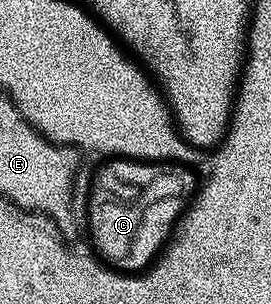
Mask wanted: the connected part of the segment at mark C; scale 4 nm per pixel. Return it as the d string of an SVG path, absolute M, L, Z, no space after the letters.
M95 147L89 148L87 155L74 185L74 216L81 242L86 242L85 250L112 273L120 277L146 278L152 269L160 266L171 248L175 248L185 214L189 214L204 194L207 182L188 161L158 162L144 154L127 155L123 150L97 151Z

